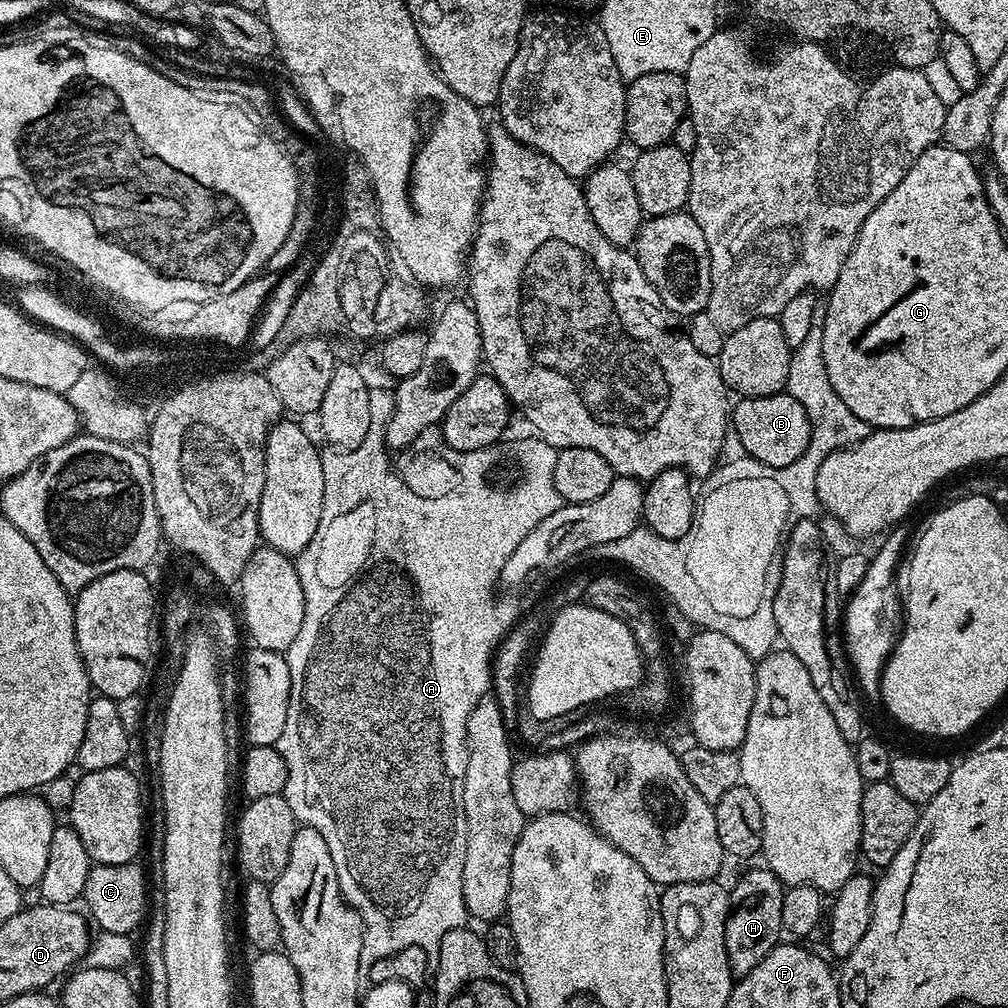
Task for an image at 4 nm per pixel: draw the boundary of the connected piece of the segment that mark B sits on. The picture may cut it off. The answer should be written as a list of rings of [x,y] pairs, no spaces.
[[[787,391],[773,396],[746,396],[735,401],[730,412],[730,428],[740,439],[751,459],[771,468],[790,466],[804,456],[806,446],[812,437],[812,420],[801,400],[795,400]]]

